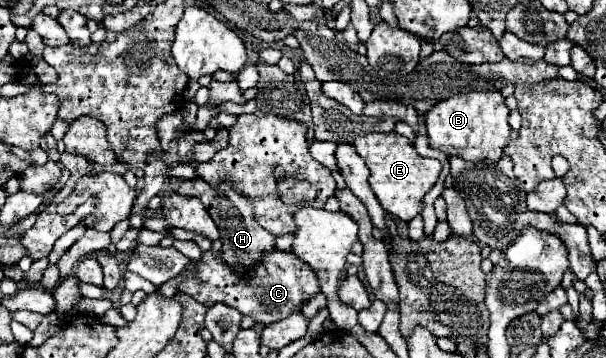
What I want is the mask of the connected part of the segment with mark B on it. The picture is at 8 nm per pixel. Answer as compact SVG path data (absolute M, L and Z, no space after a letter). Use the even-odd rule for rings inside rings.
M470 92L462 98L446 98L426 114L430 144L448 156L458 156L468 162L490 160L498 162L510 140L508 108L500 92Z

